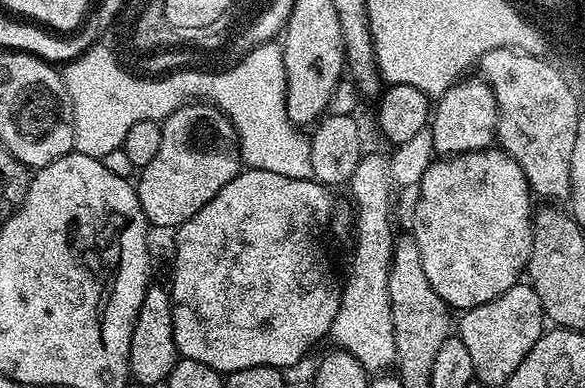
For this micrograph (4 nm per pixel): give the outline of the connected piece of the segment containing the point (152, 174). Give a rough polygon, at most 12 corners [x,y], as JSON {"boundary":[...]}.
{"boundary":[[196,99],[139,170],[149,226],[172,231],[237,177],[232,120]]}

